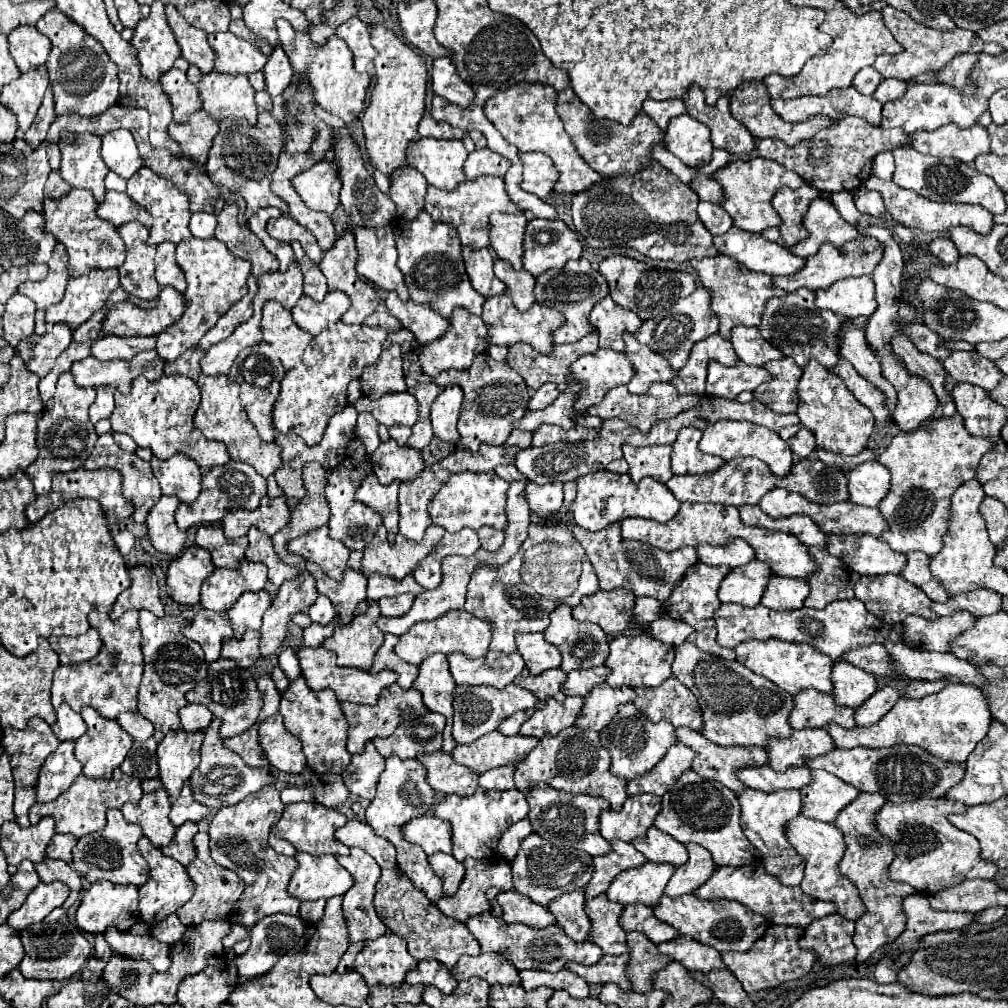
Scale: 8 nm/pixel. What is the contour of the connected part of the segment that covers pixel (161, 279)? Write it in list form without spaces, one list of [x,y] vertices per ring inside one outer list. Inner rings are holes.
[[[162,242],[158,246],[158,252],[156,252],[156,280],[158,280],[160,286],[174,286],[176,290],[184,292],[186,290],[186,280],[184,280],[184,272],[176,264],[174,252],[176,252],[176,244]]]

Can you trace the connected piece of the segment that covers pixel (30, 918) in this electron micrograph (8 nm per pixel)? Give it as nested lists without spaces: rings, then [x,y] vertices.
[[[40,882],[26,898],[26,902],[8,918],[8,926],[24,930],[36,922],[42,922],[54,908],[62,906],[70,888],[64,882]]]

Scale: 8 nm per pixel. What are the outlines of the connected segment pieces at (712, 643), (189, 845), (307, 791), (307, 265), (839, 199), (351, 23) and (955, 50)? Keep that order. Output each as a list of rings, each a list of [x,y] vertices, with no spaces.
[[[714,628],[696,630],[696,632],[690,634],[686,640],[692,642],[694,646],[698,646],[700,650],[708,652],[708,654],[716,654],[718,658],[728,658],[728,660],[734,660],[734,658],[736,658],[736,652],[734,652],[734,650],[728,650],[728,648],[718,646],[718,642],[716,642],[716,630],[714,630]]]
[[[184,822],[180,828],[176,828],[176,836],[174,836],[172,844],[162,848],[162,854],[168,854],[170,858],[178,860],[184,866],[190,866],[192,860],[196,858],[196,850],[194,850],[194,842],[192,842],[196,832],[198,832],[198,826],[194,822]]]
[[[294,786],[294,788],[284,788],[282,790],[282,802],[314,802],[314,794],[312,788],[304,788],[304,786]]]
[[[292,242],[292,248],[294,248],[294,254],[298,258],[298,266],[300,266],[302,274],[304,274],[304,294],[314,298],[314,300],[324,300],[324,296],[328,292],[328,286],[326,286],[326,278],[320,272],[318,264],[314,264],[306,256],[306,252],[300,246],[300,242]]]
[[[838,192],[838,194],[832,194],[832,202],[834,202],[834,206],[838,208],[838,212],[842,214],[842,218],[844,218],[846,222],[850,222],[850,224],[854,224],[854,226],[858,224],[860,212],[856,210],[850,192]]]
[[[350,18],[340,28],[336,28],[336,36],[342,38],[352,50],[356,72],[366,72],[376,56],[376,50],[370,42],[368,26],[360,18]]]
[[[886,6],[882,10],[886,28],[894,34],[894,38],[902,44],[902,54],[898,56],[878,56],[874,62],[874,68],[884,76],[884,78],[900,78],[900,80],[914,80],[918,74],[926,74],[926,72],[938,72],[940,68],[944,68],[954,56],[958,54],[966,54],[966,52],[974,52],[974,54],[992,54],[998,56],[1004,52],[1004,48],[1000,44],[994,42],[984,42],[978,38],[976,32],[970,30],[962,30],[956,28],[954,32],[944,32],[944,30],[934,30],[934,28],[926,28],[918,22],[914,22],[908,14],[894,10],[892,6]]]

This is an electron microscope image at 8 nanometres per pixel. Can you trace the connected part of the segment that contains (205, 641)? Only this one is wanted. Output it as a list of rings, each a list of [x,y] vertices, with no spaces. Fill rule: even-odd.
[[[200,610],[194,618],[194,622],[184,628],[182,632],[186,638],[192,638],[198,642],[206,654],[206,662],[216,662],[220,658],[222,642],[232,638],[232,624],[226,612],[212,612],[212,610]]]

